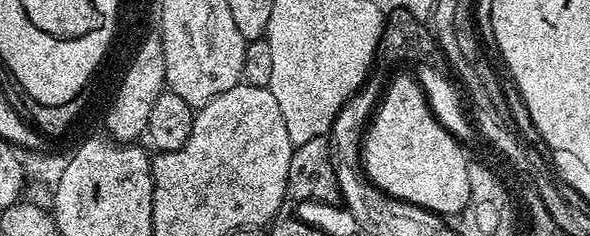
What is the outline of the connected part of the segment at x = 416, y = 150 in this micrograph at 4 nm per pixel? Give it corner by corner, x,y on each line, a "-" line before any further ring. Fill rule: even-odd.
412,75
397,76
389,84
381,105
377,108
377,117
372,117
363,137
363,168
368,179
382,193
390,192
390,197
416,204
419,208
427,208
438,214
458,214
462,212
469,200
471,179
468,176
470,161
465,160
465,152
457,137
442,126
429,109
429,99
421,85

